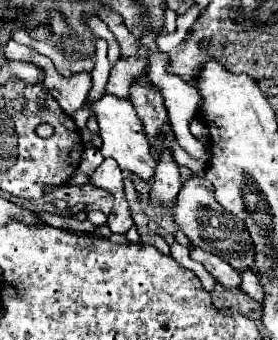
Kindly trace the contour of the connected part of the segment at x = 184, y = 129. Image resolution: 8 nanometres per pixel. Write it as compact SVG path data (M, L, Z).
M145 34L141 38L141 44L147 46L151 50L151 56L149 56L149 68L147 68L147 74L149 74L149 80L161 90L163 98L165 98L165 106L167 106L167 112L169 112L169 124L173 128L173 134L175 134L175 140L179 142L179 146L189 152L193 158L199 158L203 160L205 164L209 164L209 150L203 142L199 142L197 138L191 136L189 132L189 122L195 118L195 112L197 112L199 105L201 105L201 96L197 96L197 88L193 88L191 84L185 84L179 76L173 76L167 72L167 66L169 66L169 56L157 52L157 46L155 46L155 34Z

